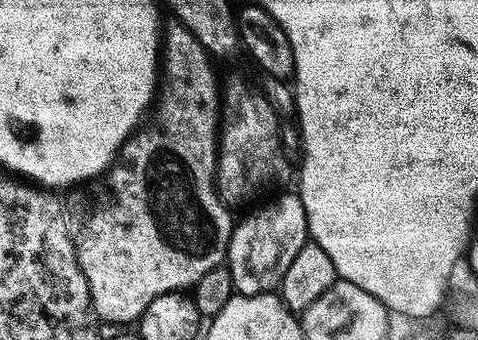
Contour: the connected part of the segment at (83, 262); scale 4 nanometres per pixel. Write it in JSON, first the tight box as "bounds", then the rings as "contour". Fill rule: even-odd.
{"bounds":[67,21,235,323],"contour":[[[166,21],[163,26],[163,57],[159,62],[159,89],[155,95],[155,105],[152,107],[151,117],[148,121],[129,136],[127,143],[129,162],[123,163],[122,166],[113,164],[100,176],[68,191],[67,221],[69,235],[73,241],[73,251],[77,257],[79,268],[87,280],[87,288],[91,292],[93,313],[101,322],[136,323],[151,304],[151,300],[164,294],[188,291],[197,283],[199,276],[204,276],[206,272],[211,272],[211,268],[220,266],[226,261],[229,253],[229,237],[233,235],[235,218],[229,215],[232,214],[230,207],[226,206],[217,194],[215,179],[217,177],[217,139],[219,137],[219,78],[217,82],[217,74],[209,62],[212,62],[211,55],[203,48],[203,44],[199,44],[199,40],[195,40],[195,36],[191,36],[191,32],[187,32],[187,28],[182,22]]]}

